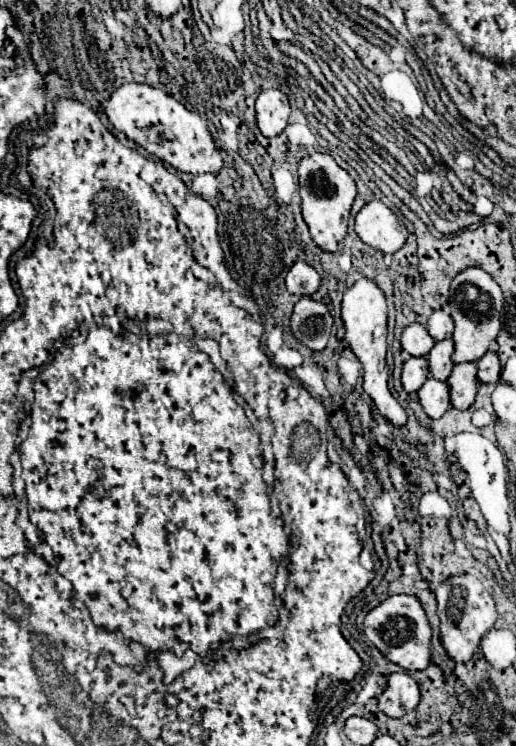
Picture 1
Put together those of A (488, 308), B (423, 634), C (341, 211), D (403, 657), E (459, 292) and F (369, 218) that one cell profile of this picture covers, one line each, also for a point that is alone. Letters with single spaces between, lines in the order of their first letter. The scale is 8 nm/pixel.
A E
B D
C
F

